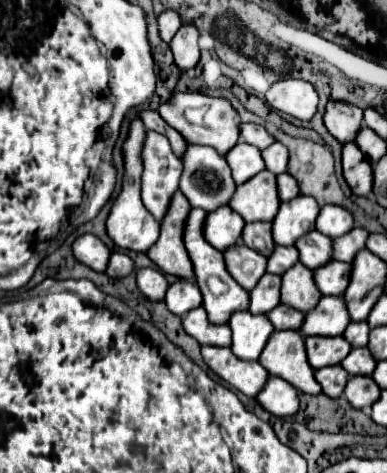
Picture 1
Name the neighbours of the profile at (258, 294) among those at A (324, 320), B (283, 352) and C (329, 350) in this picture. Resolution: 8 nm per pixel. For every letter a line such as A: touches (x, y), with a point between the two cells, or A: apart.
A: apart
B: apart
C: apart

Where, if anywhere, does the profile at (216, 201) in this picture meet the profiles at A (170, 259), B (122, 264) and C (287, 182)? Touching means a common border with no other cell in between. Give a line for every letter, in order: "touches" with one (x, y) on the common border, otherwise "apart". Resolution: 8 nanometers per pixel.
A: touches (186, 198)
B: apart
C: apart

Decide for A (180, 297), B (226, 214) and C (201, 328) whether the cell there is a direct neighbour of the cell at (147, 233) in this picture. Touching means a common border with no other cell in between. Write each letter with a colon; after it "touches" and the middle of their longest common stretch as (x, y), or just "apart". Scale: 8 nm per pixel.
A: apart
B: apart
C: apart

